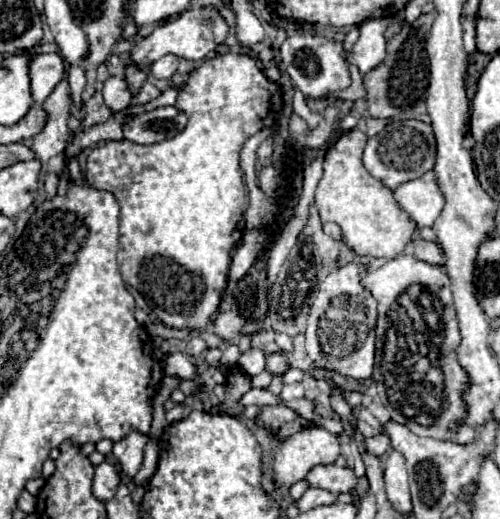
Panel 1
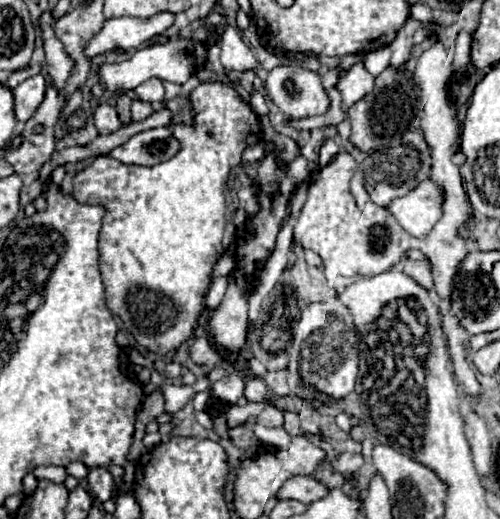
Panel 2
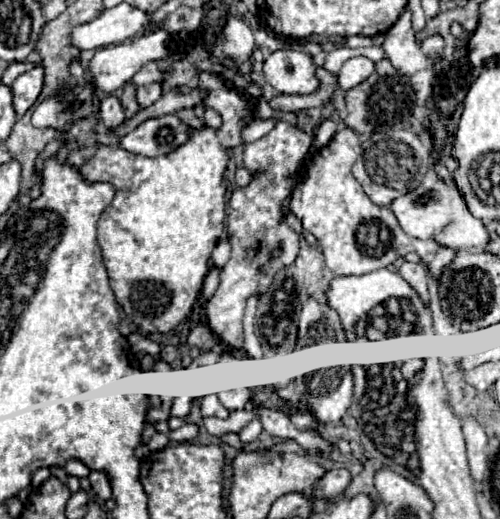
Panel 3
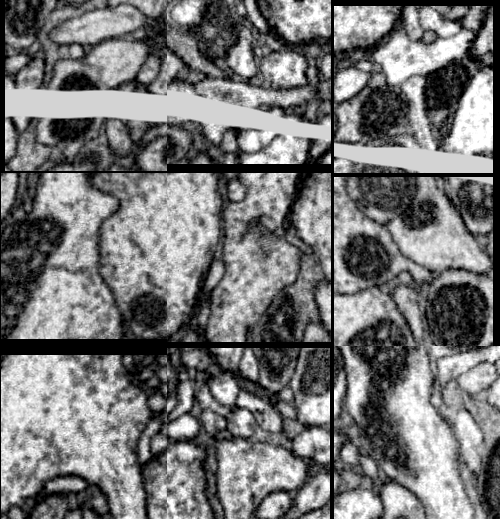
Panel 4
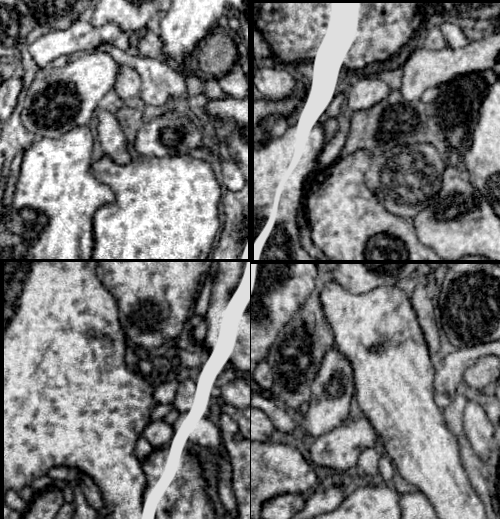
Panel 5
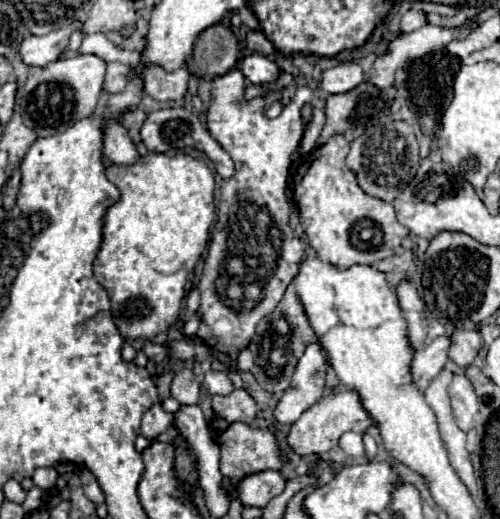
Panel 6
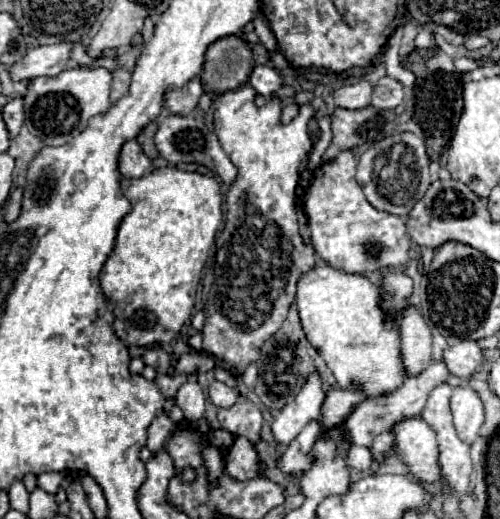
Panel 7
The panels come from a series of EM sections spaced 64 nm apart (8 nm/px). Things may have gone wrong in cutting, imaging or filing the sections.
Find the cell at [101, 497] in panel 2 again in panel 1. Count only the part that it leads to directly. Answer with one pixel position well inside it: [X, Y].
[130, 452]

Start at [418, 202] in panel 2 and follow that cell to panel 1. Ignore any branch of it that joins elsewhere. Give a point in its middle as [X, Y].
[423, 200]

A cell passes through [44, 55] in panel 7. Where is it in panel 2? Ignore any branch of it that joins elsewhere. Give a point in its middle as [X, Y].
[119, 35]

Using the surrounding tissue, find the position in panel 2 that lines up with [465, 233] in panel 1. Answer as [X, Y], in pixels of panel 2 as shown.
[454, 248]

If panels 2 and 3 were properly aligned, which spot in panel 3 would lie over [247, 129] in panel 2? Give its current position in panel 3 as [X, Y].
[248, 110]

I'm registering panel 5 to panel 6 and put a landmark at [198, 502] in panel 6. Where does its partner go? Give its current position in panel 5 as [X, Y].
[210, 516]

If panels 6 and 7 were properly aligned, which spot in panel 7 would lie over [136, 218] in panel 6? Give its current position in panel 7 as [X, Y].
[144, 227]

